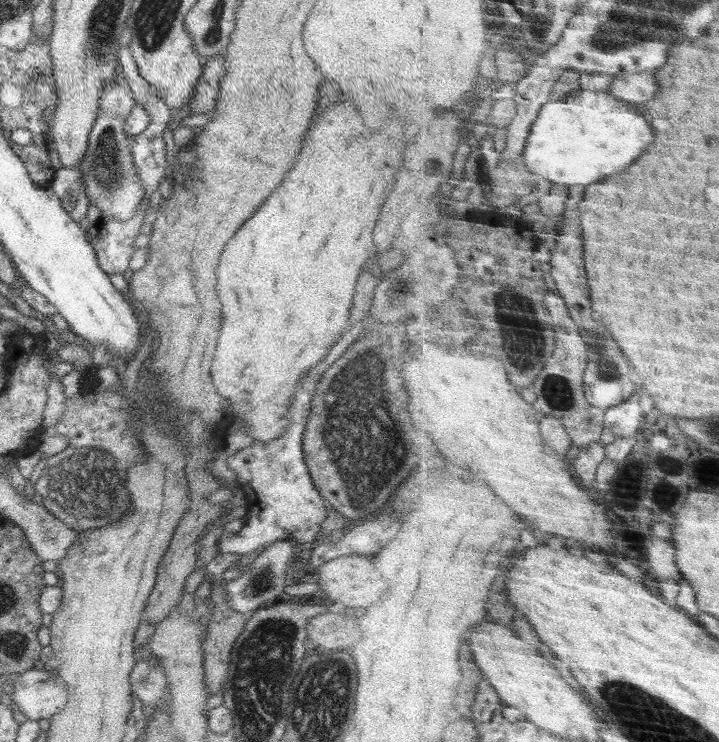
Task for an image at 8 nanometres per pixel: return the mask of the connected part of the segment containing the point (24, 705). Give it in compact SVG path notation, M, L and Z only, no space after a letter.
M38 666L20 675L9 682L7 691L28 720L50 719L65 710L69 691L51 668Z

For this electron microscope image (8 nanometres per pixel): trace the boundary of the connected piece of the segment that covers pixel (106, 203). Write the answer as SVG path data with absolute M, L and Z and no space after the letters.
M114 80L106 82L100 94L100 110L88 137L88 147L78 163L82 176L82 186L89 203L96 206L104 217L131 220L137 214L145 198L144 185L136 173L132 161L131 145L133 137L124 131L128 115L136 104L128 86Z

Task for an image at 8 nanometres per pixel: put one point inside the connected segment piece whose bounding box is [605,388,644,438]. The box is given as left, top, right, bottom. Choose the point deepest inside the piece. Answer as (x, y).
(625, 420)

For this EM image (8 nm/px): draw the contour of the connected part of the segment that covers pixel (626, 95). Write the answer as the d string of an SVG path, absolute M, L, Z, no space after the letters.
M644 72L617 77L614 84L610 86L609 92L618 95L624 101L642 104L642 102L654 100L660 88L662 86L660 86L656 74Z

